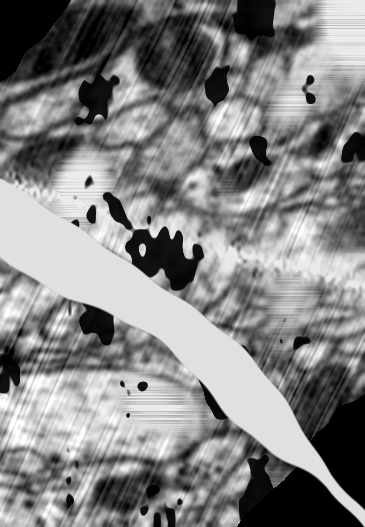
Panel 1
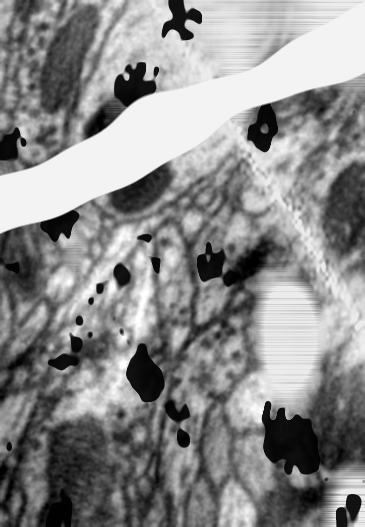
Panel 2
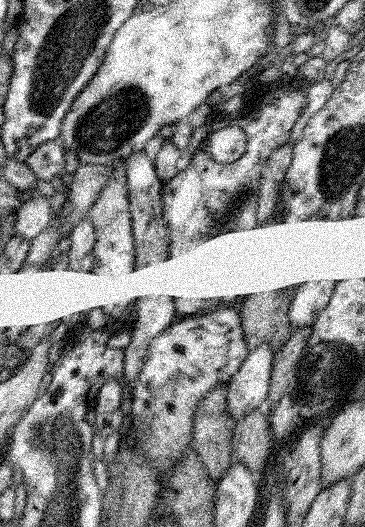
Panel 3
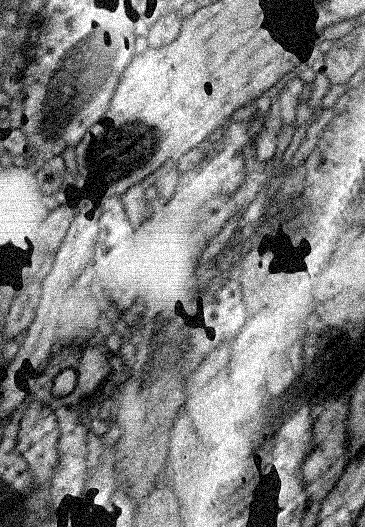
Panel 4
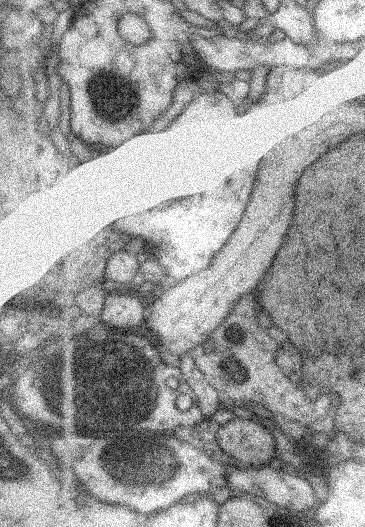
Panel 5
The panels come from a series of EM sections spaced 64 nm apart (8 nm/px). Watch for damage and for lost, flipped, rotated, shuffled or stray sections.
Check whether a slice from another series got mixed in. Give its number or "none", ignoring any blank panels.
5

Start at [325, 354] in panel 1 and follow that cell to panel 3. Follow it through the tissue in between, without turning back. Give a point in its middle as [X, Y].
[33, 216]

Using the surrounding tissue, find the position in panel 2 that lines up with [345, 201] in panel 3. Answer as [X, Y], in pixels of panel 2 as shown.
[357, 241]

